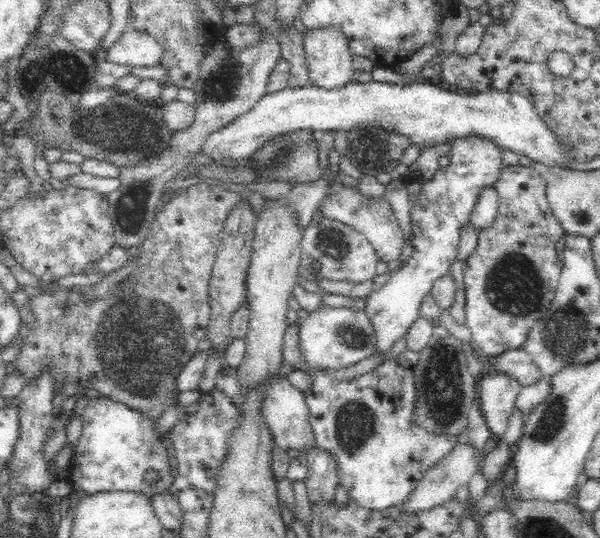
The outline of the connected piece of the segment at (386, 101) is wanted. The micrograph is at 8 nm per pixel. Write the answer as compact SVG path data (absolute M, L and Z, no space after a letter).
M352 80L336 90L306 85L302 88L287 86L278 92L267 92L250 112L210 133L202 141L201 153L217 164L222 160L243 163L263 142L278 133L288 134L289 131L304 129L314 129L317 133L324 130L348 131L366 125L398 131L410 137L412 144L421 149L434 143L451 143L458 137L482 135L492 139L500 148L524 153L532 160L542 161L546 165L566 167L568 162L572 162L567 152L559 148L554 135L525 96L502 90L464 95L437 87L429 80L408 85Z

